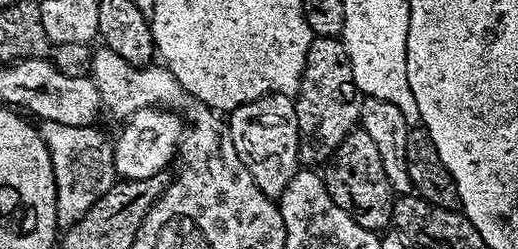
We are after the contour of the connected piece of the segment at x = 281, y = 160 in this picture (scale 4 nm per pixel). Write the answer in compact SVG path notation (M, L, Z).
M268 94L235 108L228 118L227 137L231 144L235 144L235 152L239 152L243 168L251 172L251 180L255 180L255 184L268 198L280 199L285 185L299 169L297 149L301 133L294 99L288 94Z

